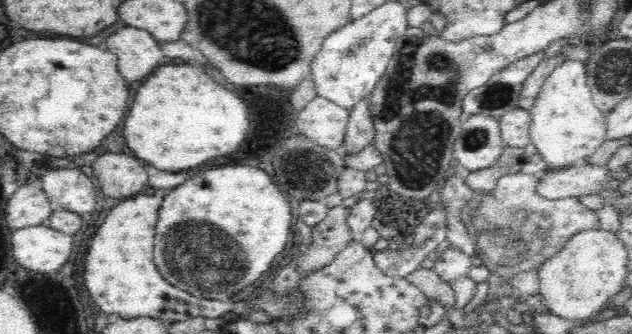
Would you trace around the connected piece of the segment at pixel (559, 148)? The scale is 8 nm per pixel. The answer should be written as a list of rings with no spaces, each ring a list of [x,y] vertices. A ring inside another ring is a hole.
[[[566,59],[546,77],[531,109],[530,138],[548,168],[559,169],[580,162],[595,153],[606,136],[606,116],[594,105],[587,86],[587,63]]]

